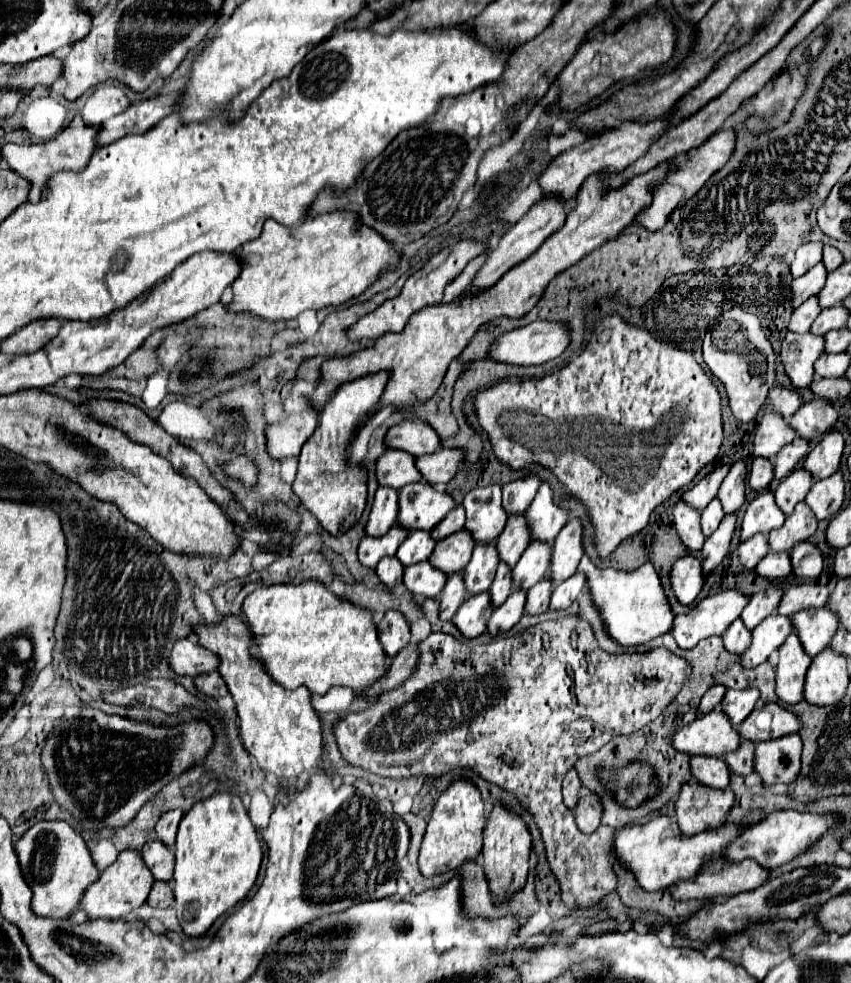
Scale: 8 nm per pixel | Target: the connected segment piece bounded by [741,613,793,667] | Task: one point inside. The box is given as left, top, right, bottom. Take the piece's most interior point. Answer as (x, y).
(772, 632)

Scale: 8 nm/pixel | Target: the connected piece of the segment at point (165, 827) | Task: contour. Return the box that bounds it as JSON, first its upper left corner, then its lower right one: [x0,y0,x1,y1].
[155,809,183,849]

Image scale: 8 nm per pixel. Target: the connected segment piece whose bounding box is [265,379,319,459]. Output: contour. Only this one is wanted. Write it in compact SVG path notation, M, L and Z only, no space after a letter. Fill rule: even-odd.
M295 379L285 381L281 389L281 403L285 409L285 415L279 423L273 423L265 429L267 433L267 449L271 457L289 457L299 455L303 443L313 435L317 427L319 411L311 405L309 397L293 397L291 389L295 385Z

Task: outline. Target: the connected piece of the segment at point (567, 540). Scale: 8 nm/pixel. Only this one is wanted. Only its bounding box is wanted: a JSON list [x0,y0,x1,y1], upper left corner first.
[551,519,583,583]

